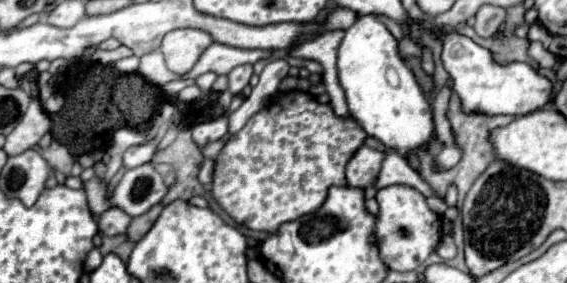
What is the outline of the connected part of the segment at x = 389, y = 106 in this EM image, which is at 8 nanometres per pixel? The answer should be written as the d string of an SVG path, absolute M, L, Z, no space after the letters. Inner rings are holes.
M359 16L357 22L347 28L337 56L339 84L345 90L349 114L365 128L365 132L387 148L409 156L419 146L429 146L433 130L431 104L419 88L413 72L405 66L399 54L397 38L375 16Z

